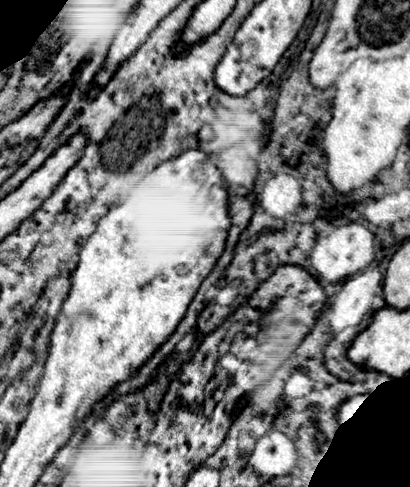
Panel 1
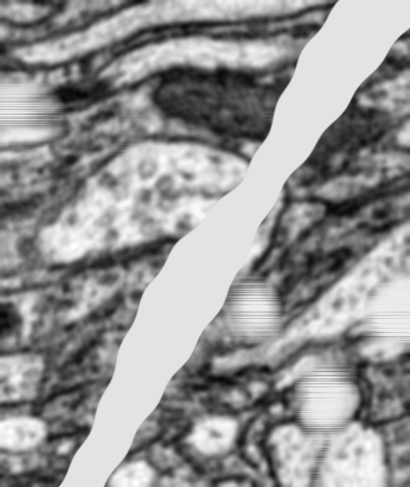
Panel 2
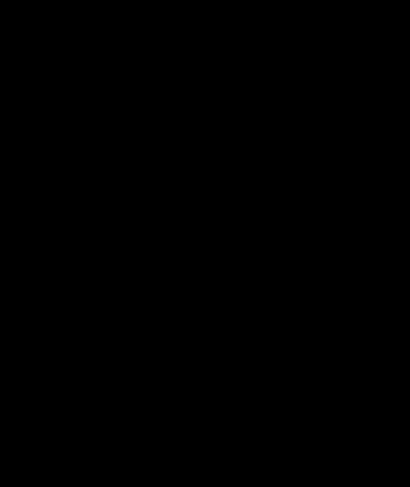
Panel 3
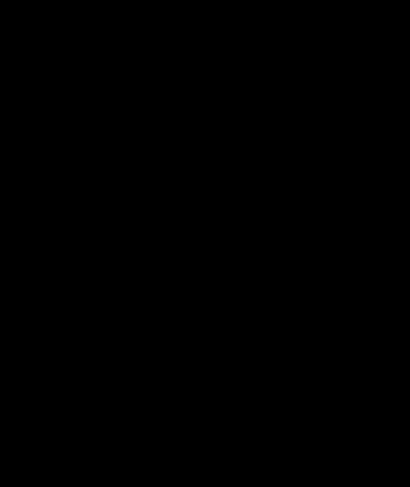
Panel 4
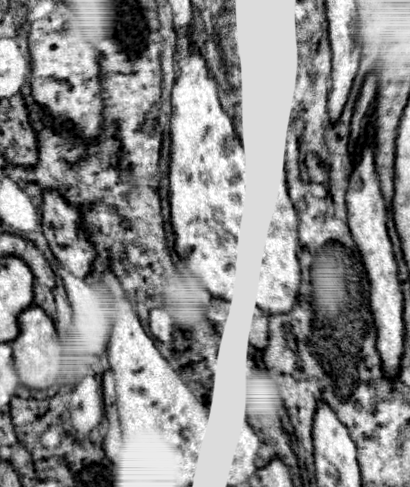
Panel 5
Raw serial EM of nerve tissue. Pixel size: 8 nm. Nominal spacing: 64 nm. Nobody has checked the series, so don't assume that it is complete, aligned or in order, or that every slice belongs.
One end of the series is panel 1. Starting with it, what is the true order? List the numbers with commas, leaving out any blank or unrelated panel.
1, 5, 2

